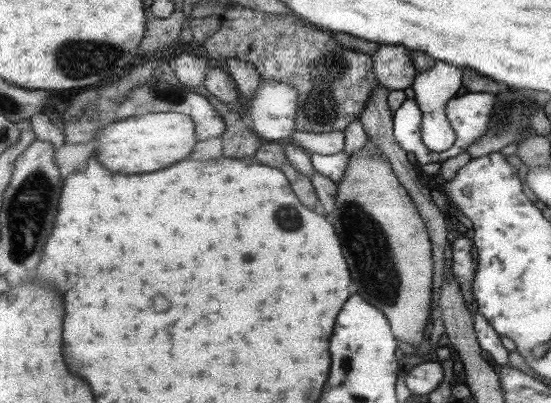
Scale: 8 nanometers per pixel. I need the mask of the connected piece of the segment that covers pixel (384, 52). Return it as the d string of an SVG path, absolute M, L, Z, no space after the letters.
M381 45L371 53L374 56L379 85L391 91L404 91L413 84L416 68L413 68L410 51L401 45Z

